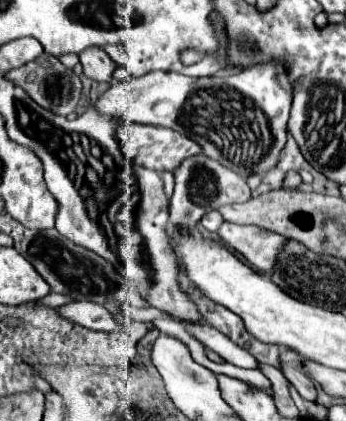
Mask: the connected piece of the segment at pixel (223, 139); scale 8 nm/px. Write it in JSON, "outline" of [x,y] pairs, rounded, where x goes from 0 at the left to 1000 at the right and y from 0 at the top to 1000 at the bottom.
{"outline":[[[798,147],[746,152],[653,185],[630,181],[555,185],[509,171],[434,171],[405,185],[370,185],[364,195],[335,195],[272,242],[283,266],[306,276],[341,276],[353,290],[445,295],[538,318],[543,328],[555,328],[584,347],[584,361],[595,371],[630,380],[642,394],[676,404],[699,423],[717,423],[728,413],[763,418],[769,409],[798,399],[809,366],[827,347],[827,290],[838,271],[838,247],[844,247],[838,190],[827,162]]]}

